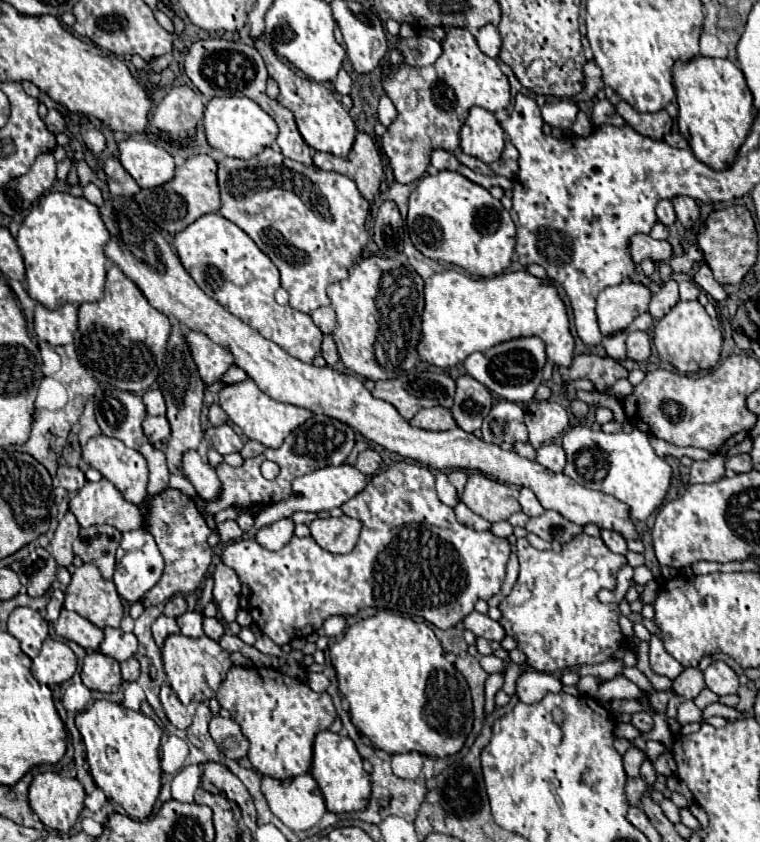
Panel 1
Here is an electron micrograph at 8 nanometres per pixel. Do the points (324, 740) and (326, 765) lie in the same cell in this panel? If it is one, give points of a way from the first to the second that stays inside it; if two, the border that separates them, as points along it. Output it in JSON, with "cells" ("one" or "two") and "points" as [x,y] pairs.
{"cells":"one","points":[[319,762]]}

